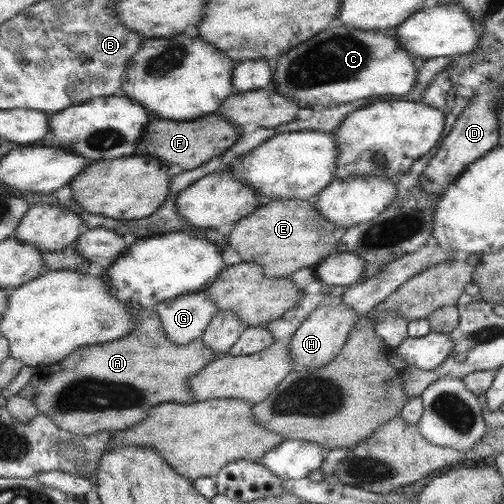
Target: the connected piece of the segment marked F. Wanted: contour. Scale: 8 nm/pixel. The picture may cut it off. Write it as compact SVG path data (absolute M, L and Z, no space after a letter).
M217 112L194 119L193 121L172 121L151 118L143 130L142 138L135 148L135 154L155 157L163 164L177 165L183 171L192 170L205 165L210 158L223 154L239 134L235 133L235 126L227 123Z

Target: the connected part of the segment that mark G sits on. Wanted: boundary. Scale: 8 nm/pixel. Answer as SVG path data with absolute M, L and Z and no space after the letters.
M199 292L155 303L151 309L158 313L165 338L179 346L201 339L217 307Z

